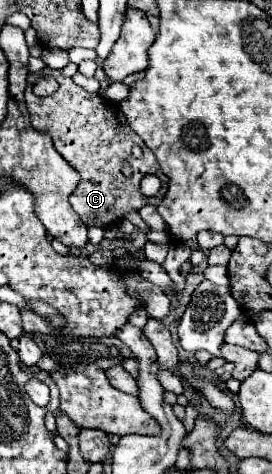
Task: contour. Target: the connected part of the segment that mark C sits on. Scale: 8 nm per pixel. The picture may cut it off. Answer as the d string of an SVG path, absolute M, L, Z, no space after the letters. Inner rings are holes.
M46 67L42 73L28 75L26 105L28 105L28 111L30 111L32 127L40 129L44 133L50 133L50 137L54 139L56 151L80 173L80 183L74 189L74 193L70 195L70 203L72 203L74 211L82 217L82 221L88 227L98 225L102 229L108 229L114 221L122 219L122 213L128 211L128 209L140 209L148 203L160 205L166 191L168 191L168 179L160 171L160 165L158 165L154 153L124 123L120 111L104 99L106 97L102 97L98 93L94 95L94 93L84 91L70 77L64 77L56 69ZM46 75L54 77L60 83L60 87L58 87L56 93L52 93L48 97L38 97L38 95L34 95L32 87L34 87L38 77L46 77ZM134 145L142 147L142 151L144 151L142 159L136 159L132 155ZM124 163L128 163L134 169L134 173L130 177L126 177L122 173ZM146 173L154 173L162 179L162 189L152 199L148 199L140 193L140 179Z

